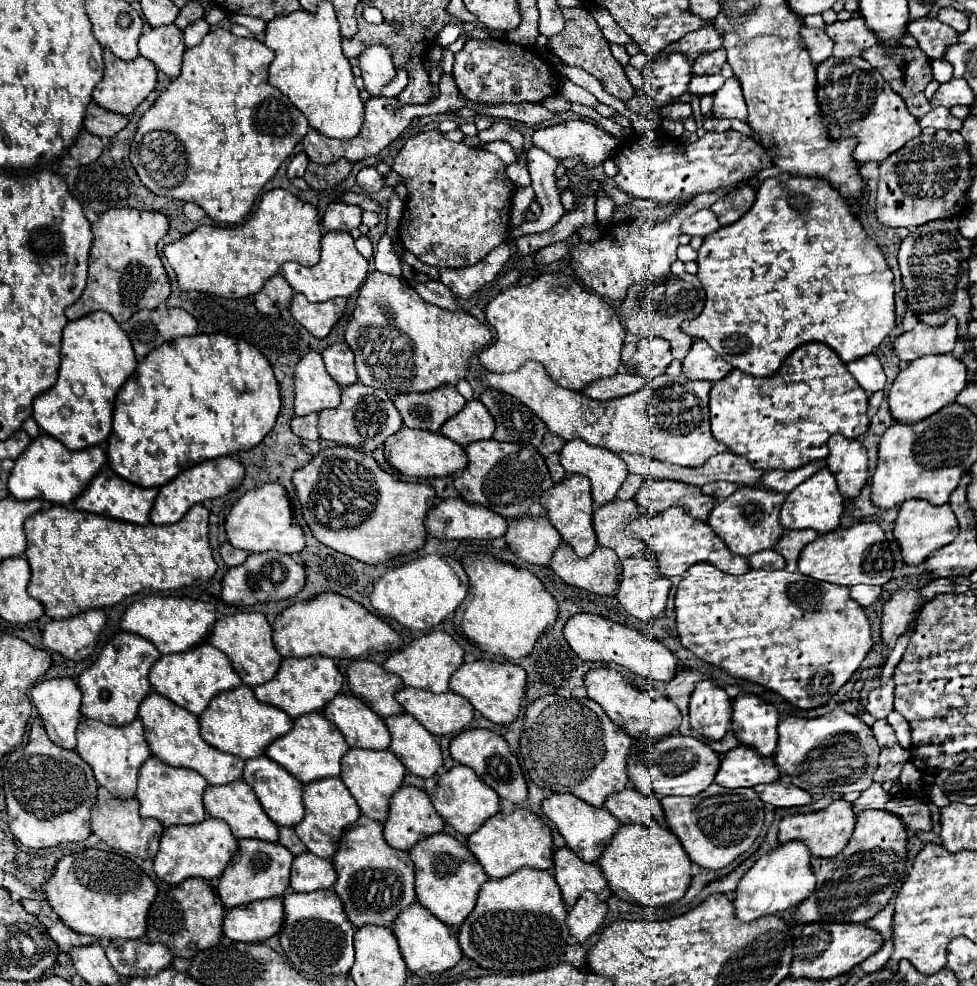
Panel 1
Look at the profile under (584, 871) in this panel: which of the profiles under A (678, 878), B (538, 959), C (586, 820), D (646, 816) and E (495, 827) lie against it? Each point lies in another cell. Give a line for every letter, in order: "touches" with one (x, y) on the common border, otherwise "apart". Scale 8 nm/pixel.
A: touches (605, 879)
B: touches (560, 892)
C: touches (579, 856)
D: apart
E: touches (553, 861)

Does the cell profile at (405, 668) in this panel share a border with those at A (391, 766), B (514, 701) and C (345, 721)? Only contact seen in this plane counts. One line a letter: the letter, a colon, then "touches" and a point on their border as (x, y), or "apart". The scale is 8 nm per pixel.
A: apart
B: touches (452, 675)
C: apart

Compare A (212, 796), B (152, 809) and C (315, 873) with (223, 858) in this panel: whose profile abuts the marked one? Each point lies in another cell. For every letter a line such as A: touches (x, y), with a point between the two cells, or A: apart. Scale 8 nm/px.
A: touches (226, 824)
B: touches (187, 824)
C: apart

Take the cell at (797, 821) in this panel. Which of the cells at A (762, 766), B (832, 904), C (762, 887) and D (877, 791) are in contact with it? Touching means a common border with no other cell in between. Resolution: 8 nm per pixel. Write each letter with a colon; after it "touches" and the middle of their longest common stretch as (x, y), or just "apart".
A: apart
B: touches (846, 843)
C: touches (800, 840)
D: touches (853, 808)

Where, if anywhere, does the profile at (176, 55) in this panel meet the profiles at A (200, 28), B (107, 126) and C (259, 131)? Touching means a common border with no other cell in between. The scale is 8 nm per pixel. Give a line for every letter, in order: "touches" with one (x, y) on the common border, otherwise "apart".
A: touches (183, 39)
B: apart
C: touches (181, 67)

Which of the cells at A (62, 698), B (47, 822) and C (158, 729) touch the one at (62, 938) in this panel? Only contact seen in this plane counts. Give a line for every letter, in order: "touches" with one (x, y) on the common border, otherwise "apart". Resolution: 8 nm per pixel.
A: apart
B: apart
C: apart

